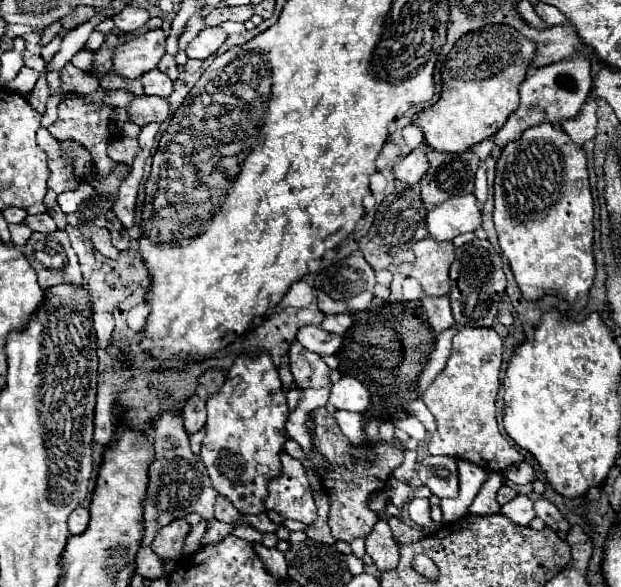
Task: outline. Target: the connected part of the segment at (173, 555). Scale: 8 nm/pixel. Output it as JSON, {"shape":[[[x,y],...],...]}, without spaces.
{"shape":[[[184,519],[172,521],[170,525],[166,525],[164,529],[160,529],[160,533],[156,535],[154,543],[150,545],[152,551],[162,559],[162,561],[178,561],[182,557],[182,547],[184,547],[184,539],[190,533],[190,525]]]}

